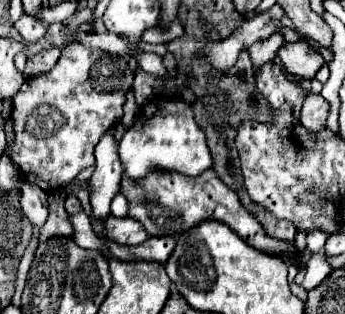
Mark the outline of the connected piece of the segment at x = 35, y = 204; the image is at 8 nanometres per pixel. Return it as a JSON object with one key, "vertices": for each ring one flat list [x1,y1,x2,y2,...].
{"vertices":[[24,182,20,188,20,206,34,228,44,226,48,218,48,200,46,200,46,192,40,186]]}

